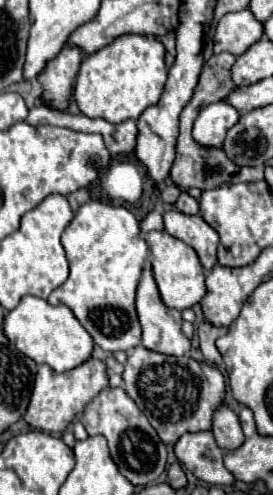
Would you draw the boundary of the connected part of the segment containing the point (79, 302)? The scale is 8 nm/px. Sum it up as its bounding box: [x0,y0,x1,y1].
[49,200,149,350]

